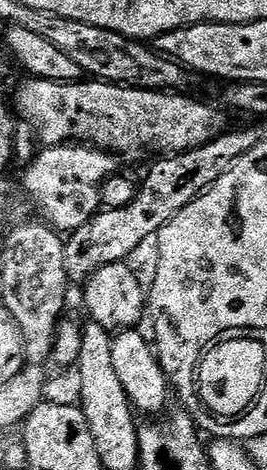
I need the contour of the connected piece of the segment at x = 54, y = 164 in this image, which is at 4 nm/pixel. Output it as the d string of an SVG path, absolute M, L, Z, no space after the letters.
M87 143L50 145L41 150L25 164L29 165L24 169L24 189L40 208L39 216L53 229L67 235L100 212L100 188L106 178L117 172L117 158Z

